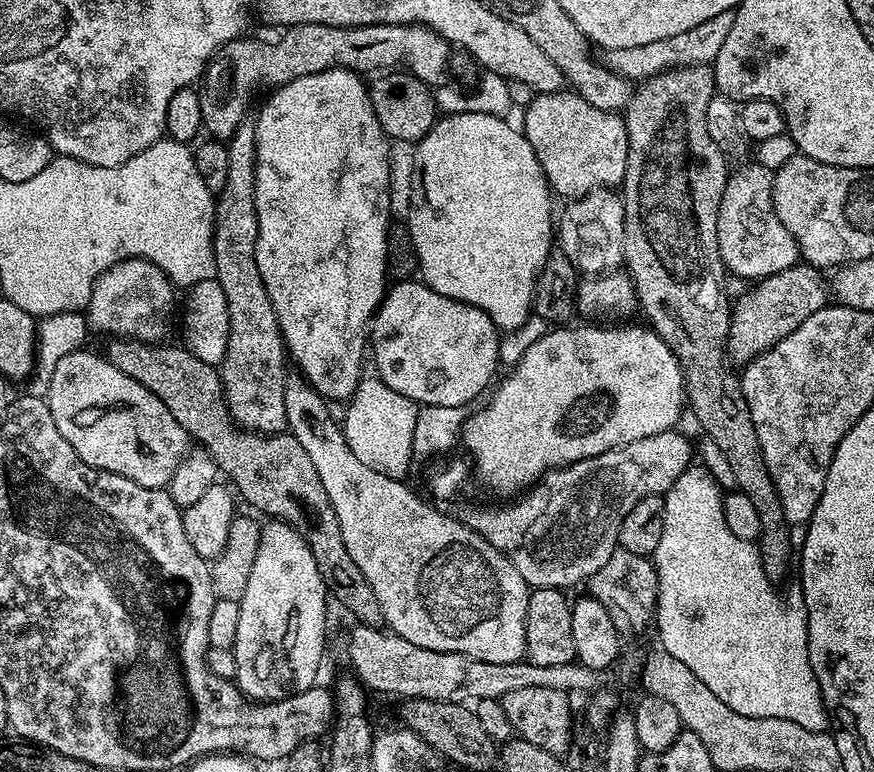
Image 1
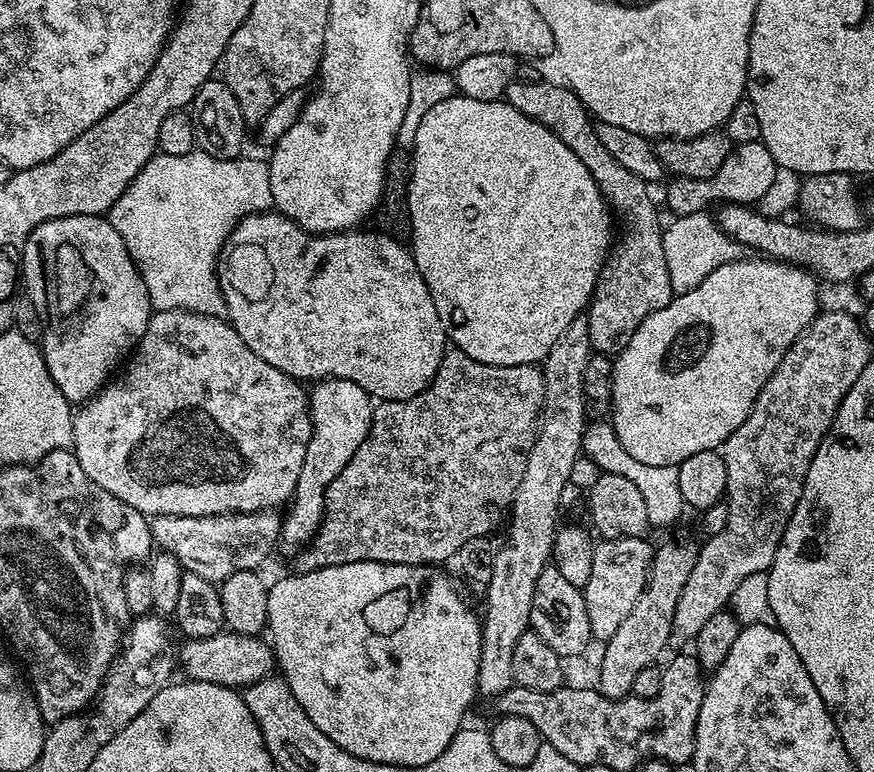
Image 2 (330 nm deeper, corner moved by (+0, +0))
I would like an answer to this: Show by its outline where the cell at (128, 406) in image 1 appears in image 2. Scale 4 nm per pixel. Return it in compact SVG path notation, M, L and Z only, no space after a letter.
M186 310L153 312L150 322L146 326L146 334L142 334L142 338L140 339L140 343L136 346L134 355L127 361L126 369L127 368L128 373L126 373L121 380L113 379L111 383L101 388L100 391L97 392L91 400L87 401L72 418L72 448L78 458L78 462L82 466L82 470L86 470L86 474L90 474L90 478L94 478L94 482L98 482L98 486L102 486L102 490L110 490L110 494L114 494L114 498L122 498L122 502L134 506L134 510L144 513L144 515L149 518L162 515L218 516L226 515L228 513L276 510L281 507L279 504L287 505L289 501L291 501L296 491L296 487L298 486L298 474L302 471L302 462L306 462L306 446L310 446L312 413L308 410L309 393L306 391L305 385L301 383L301 381L290 378L286 374L282 374L282 370L274 370L274 366L270 366L270 362L262 362L262 358L258 358L258 354L254 354L254 350L250 350L250 346L246 346L246 342L242 342L242 338L238 338L238 334L232 329L232 326L228 323L227 319L218 316L207 316L206 314L194 314L193 312L187 312Z

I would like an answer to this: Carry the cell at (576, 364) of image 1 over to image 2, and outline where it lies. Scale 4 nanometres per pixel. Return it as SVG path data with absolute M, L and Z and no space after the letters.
M741 258L722 265L713 273L707 274L705 280L698 283L696 289L690 290L689 293L673 295L672 301L665 308L650 314L650 318L646 318L642 322L642 326L638 326L638 330L634 330L634 338L630 338L628 345L614 357L612 390L610 393L610 423L613 431L617 434L619 442L631 457L649 466L674 467L686 462L686 458L690 458L694 454L717 451L724 445L726 438L730 438L730 434L734 434L734 430L738 430L738 426L742 426L742 422L746 422L746 418L750 414L762 386L766 386L766 382L772 377L774 370L778 370L782 358L790 350L790 346L794 341L816 319L822 308L822 305L820 305L820 292L816 289L816 284L818 285L817 277L813 276L807 268L785 264L771 258L759 259Z

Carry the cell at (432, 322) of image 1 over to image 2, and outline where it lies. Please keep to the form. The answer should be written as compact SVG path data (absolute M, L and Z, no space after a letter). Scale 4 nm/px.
M269 210L255 212L237 224L228 236L224 248L220 252L220 259L216 261L216 277L220 279L220 289L226 302L227 321L232 329L262 358L262 362L270 362L274 370L282 370L290 378L301 382L316 382L321 378L335 378L349 380L368 391L369 396L380 400L408 400L416 396L423 388L428 387L436 376L438 366L442 362L446 351L446 337L444 327L438 318L438 310L434 310L434 298L430 298L430 290L426 290L426 282L418 270L418 266L411 251L404 248L399 239L385 234L383 231L360 232L364 230L349 230L347 232L329 232L317 234L299 228L293 220L286 218L281 212Z

